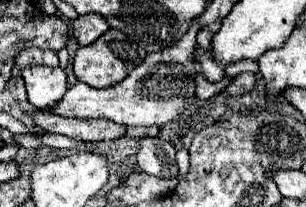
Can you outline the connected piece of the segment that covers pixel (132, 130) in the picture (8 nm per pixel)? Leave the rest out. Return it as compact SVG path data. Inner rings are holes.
M127 127L125 129L125 139L133 137L156 137L159 133L159 127Z

